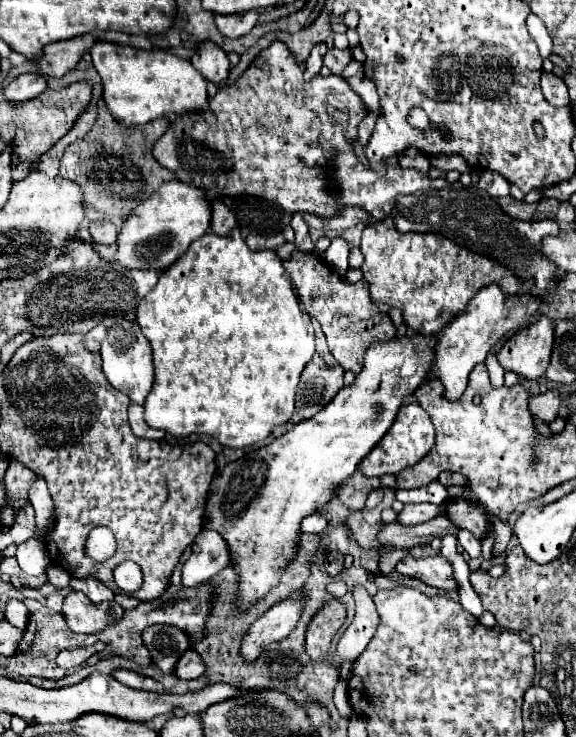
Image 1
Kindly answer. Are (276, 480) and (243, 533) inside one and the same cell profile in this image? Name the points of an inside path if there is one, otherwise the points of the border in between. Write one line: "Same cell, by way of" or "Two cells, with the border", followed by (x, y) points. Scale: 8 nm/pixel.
Same cell, by way of (259, 505)

